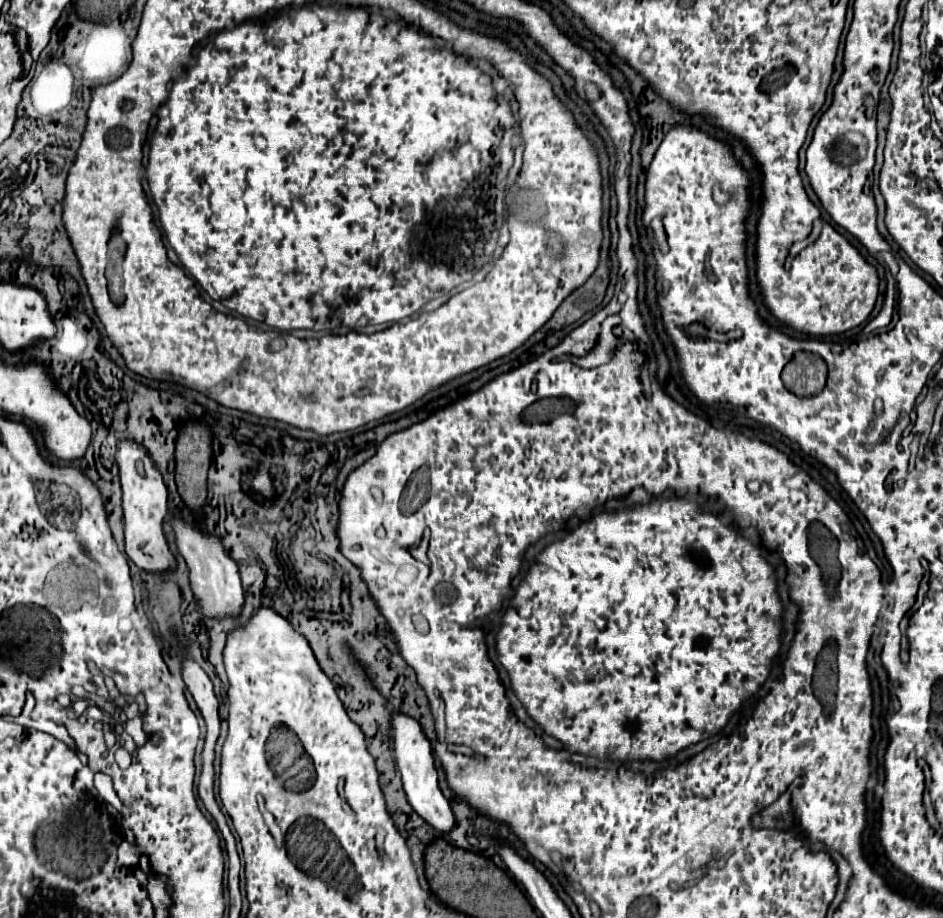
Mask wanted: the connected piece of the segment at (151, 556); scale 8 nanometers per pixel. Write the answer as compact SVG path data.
M124 439L116 447L116 463L120 467L120 481L124 491L124 535L126 535L126 555L142 569L154 573L166 573L176 567L176 561L168 549L166 537L162 533L162 521L168 513L168 489L152 461L148 449L136 441Z

